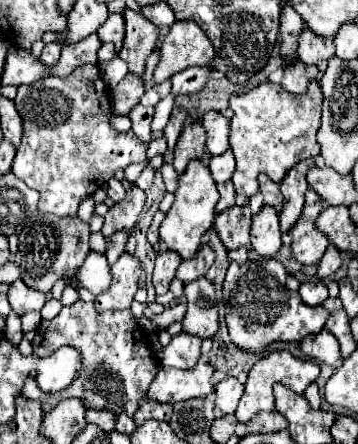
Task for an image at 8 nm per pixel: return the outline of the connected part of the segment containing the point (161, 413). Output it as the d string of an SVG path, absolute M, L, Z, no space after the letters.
M145 400L145 402L141 402L141 406L139 406L137 414L133 416L133 420L137 422L137 426L147 422L147 420L151 420L151 418L155 418L155 420L169 420L171 412L173 412L173 406L165 406L163 402L149 402L149 400Z

